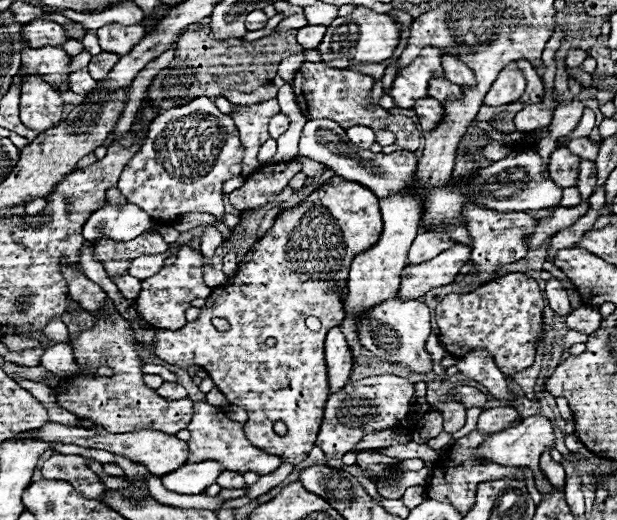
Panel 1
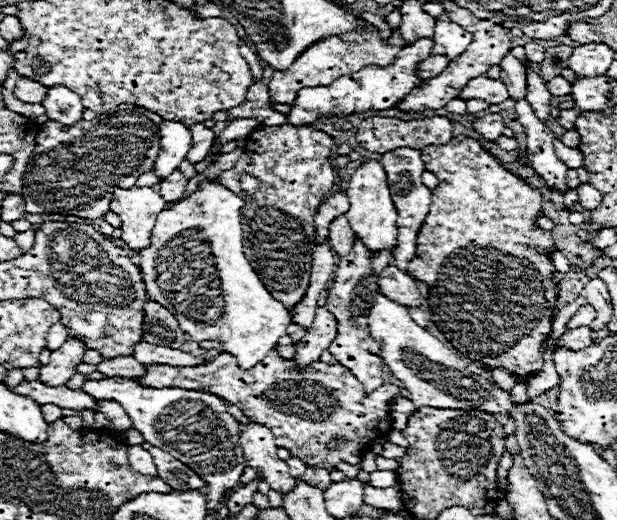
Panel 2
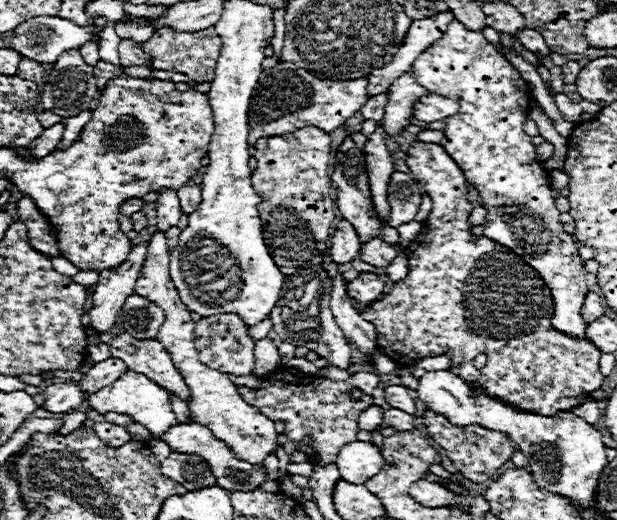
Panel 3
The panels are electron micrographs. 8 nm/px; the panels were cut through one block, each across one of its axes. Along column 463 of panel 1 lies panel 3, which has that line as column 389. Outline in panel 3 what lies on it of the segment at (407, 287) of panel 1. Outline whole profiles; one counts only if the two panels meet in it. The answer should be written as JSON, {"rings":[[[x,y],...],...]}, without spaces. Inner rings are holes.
{"rings":[[[370,240],[362,250],[360,250],[360,258],[376,268],[388,268],[392,264],[392,260],[398,256],[398,250],[394,246],[390,246],[384,240]]]}

